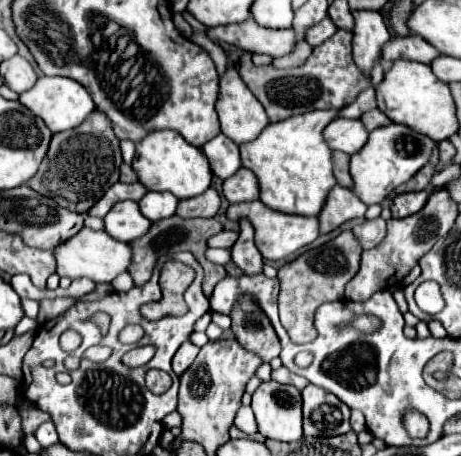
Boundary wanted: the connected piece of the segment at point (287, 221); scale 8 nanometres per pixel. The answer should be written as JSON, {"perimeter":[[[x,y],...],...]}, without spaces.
{"perimeter":[[[245,201],[245,203],[233,203],[227,209],[227,217],[229,219],[239,219],[239,217],[247,217],[253,227],[255,227],[255,245],[259,249],[259,253],[263,255],[263,259],[269,261],[279,261],[289,257],[291,253],[295,253],[297,249],[313,243],[319,237],[319,219],[317,217],[301,217],[301,215],[285,215],[279,211],[269,209],[267,205],[263,205],[261,201]]]}

